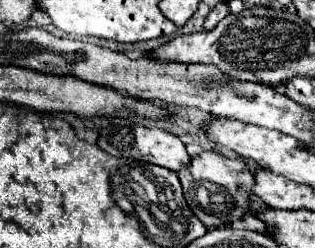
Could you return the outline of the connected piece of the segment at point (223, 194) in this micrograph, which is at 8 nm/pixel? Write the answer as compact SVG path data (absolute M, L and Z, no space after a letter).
M202 152L190 158L190 166L178 172L180 184L184 188L184 198L192 212L206 226L226 226L234 222L234 218L242 218L248 212L250 192L254 186L254 176L248 170L246 162L238 156L226 158L220 152Z

